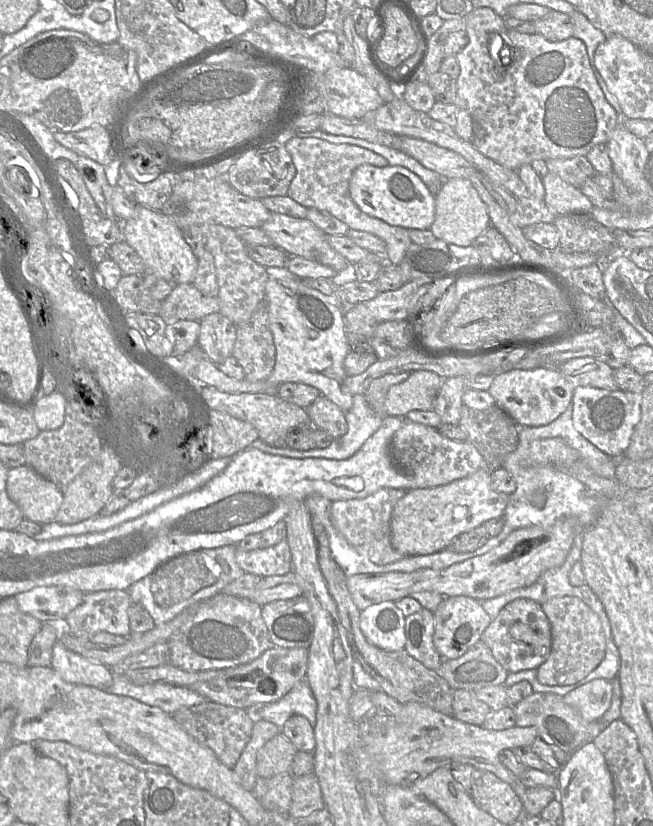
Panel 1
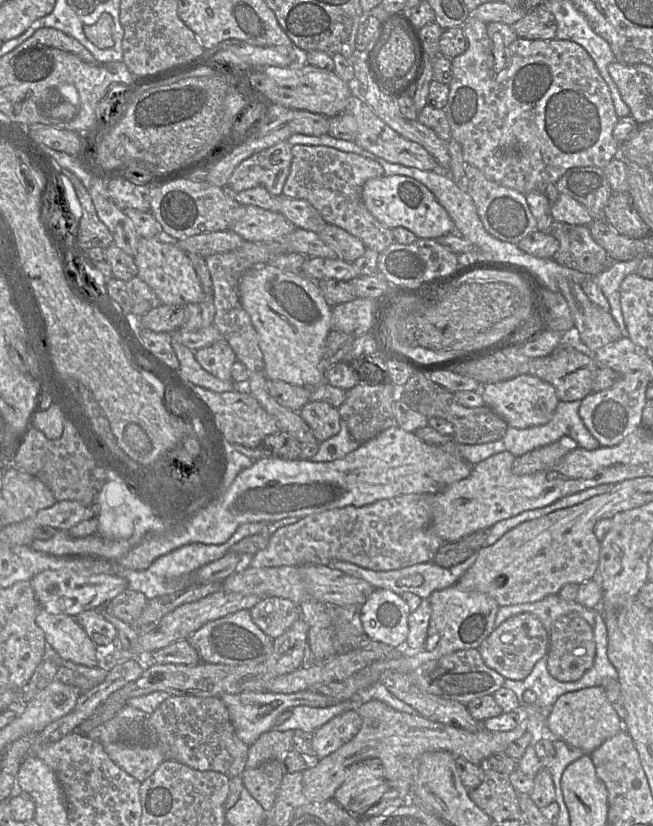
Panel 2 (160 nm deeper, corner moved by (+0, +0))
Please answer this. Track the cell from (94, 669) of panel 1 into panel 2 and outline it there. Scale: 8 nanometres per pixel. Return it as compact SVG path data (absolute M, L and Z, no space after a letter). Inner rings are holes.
M39 607L36 624L43 631L46 644L51 646L62 659L87 667L98 665L98 647L75 617L50 614Z

